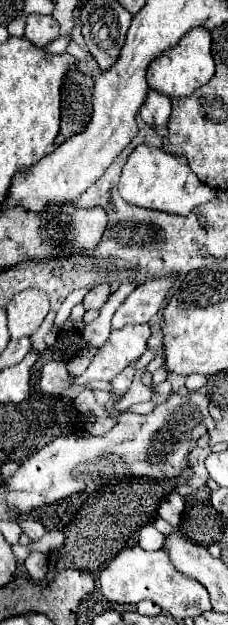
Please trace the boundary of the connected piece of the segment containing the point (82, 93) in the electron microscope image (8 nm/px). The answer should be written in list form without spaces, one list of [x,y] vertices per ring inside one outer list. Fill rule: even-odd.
[[[78,70],[68,72],[62,86],[62,124],[54,144],[60,146],[70,136],[82,132],[92,116],[92,88],[94,80]]]

